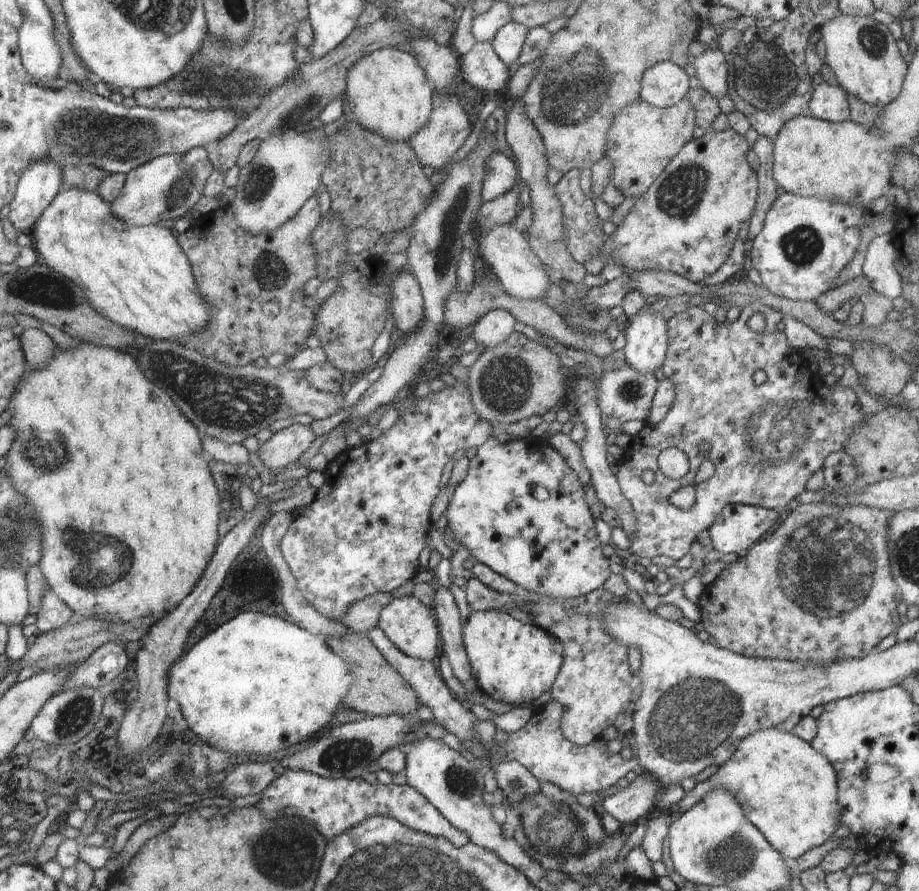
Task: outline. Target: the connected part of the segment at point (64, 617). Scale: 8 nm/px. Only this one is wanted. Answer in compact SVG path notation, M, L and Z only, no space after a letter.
M48 589L41 600L41 609L37 614L35 624L38 633L47 633L65 625L72 619L73 614L70 608L56 596L56 593Z

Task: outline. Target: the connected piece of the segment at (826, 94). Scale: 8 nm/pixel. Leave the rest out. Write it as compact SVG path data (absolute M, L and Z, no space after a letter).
M819 84L812 91L809 109L812 116L833 123L851 118L847 94L838 84Z

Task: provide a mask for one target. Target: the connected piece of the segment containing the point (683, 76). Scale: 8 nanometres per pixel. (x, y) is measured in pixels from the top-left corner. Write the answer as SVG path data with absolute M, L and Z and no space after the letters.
M664 61L648 68L641 80L641 98L653 107L665 109L686 98L689 77L683 68Z

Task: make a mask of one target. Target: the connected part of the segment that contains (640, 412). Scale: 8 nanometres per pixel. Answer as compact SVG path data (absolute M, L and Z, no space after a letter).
M624 365L618 370L604 368L600 390L597 390L599 409L604 416L607 416L608 420L617 418L621 423L627 420L636 420L636 422L643 420L646 422L658 383L654 375L639 373L631 366Z

